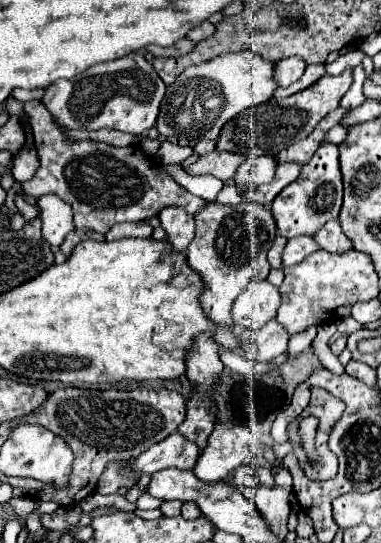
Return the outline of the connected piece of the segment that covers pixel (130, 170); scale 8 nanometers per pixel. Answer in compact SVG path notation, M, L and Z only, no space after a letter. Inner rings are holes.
M28 101L24 111L34 131L40 169L30 181L22 183L22 189L36 199L42 195L60 197L74 209L76 229L106 233L116 223L146 221L168 205L182 207L194 215L206 203L204 199L190 195L182 185L178 185L158 161L144 155L140 145L114 147L100 141L70 143L52 121L52 115L42 105L42 101Z

